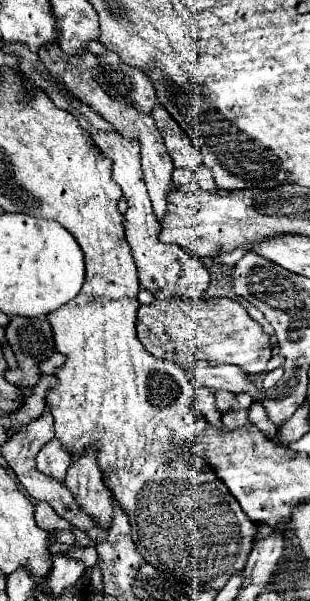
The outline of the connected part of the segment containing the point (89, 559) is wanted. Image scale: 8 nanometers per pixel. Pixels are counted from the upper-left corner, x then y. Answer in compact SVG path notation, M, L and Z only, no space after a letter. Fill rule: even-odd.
M95 547L81 548L80 551L81 551L81 554L78 554L78 557L76 554L76 557L74 556L74 558L77 558L84 562L85 571L89 568L94 567L98 560L98 555L96 554L97 551Z

